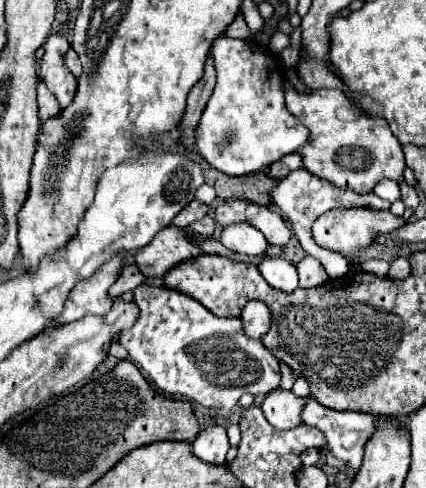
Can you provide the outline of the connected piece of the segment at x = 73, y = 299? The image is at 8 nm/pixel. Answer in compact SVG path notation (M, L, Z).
M117 253L117 255L111 257L107 263L103 263L89 279L79 281L79 283L71 289L71 293L67 295L63 313L61 313L57 319L51 321L51 327L77 321L77 319L85 317L87 313L91 313L91 315L105 315L105 313L111 309L111 303L113 303L113 297L109 297L107 291L109 291L109 287L119 279L119 275L121 275L121 271L123 271L123 261L125 261L125 253Z

